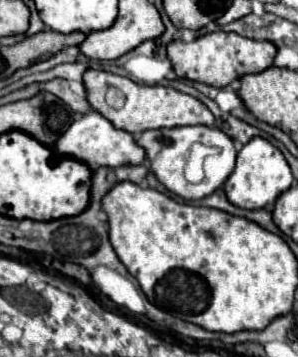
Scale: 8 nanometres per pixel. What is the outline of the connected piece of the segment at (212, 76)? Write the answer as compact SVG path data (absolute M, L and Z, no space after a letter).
M207 33L203 37L197 37L191 43L185 41L171 41L167 45L167 57L173 65L173 71L181 79L199 81L211 87L227 87L235 79L247 73L261 73L267 67L273 65L277 47L269 41L253 41L247 37L241 37L237 33Z

